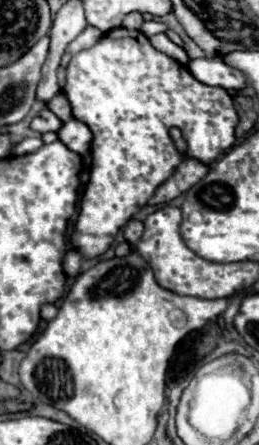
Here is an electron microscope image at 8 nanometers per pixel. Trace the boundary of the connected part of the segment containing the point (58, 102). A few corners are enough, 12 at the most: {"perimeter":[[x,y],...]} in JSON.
{"perimeter":[[59,92],[47,104],[47,108],[69,122],[71,104],[63,92]]}

